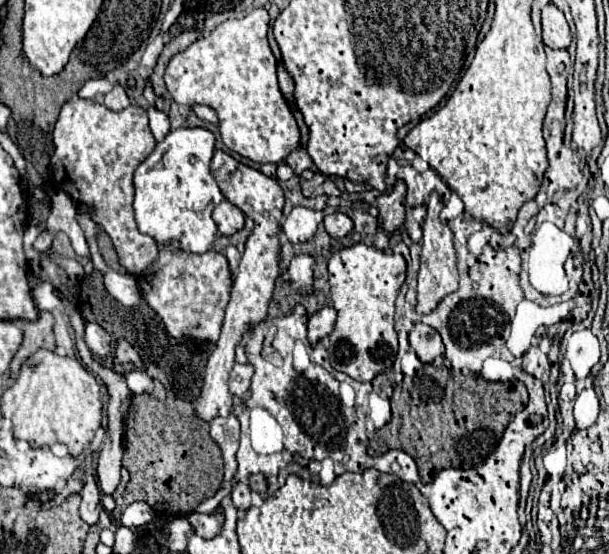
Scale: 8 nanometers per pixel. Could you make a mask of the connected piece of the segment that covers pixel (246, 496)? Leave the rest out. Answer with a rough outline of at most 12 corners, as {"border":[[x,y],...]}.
{"border":[[236,483],[232,501],[236,509],[246,511],[250,507],[250,487]]}

